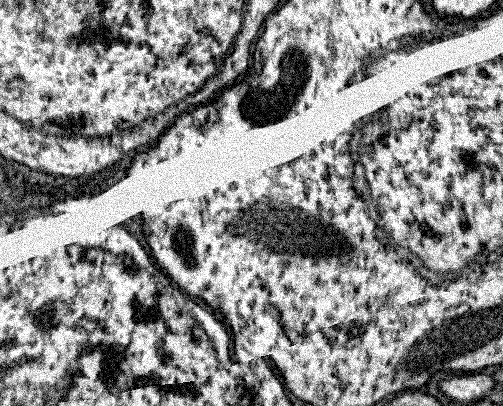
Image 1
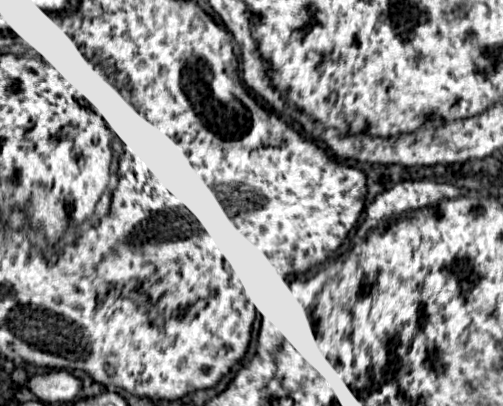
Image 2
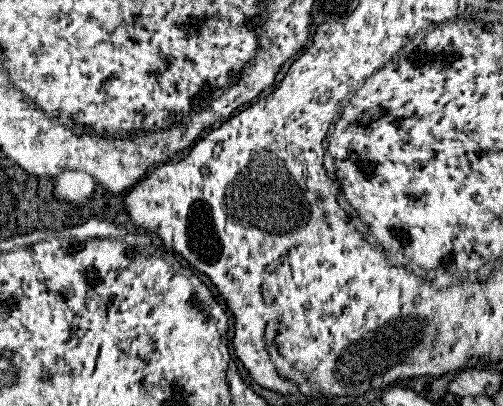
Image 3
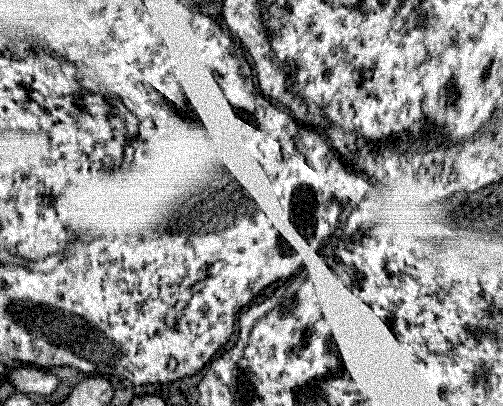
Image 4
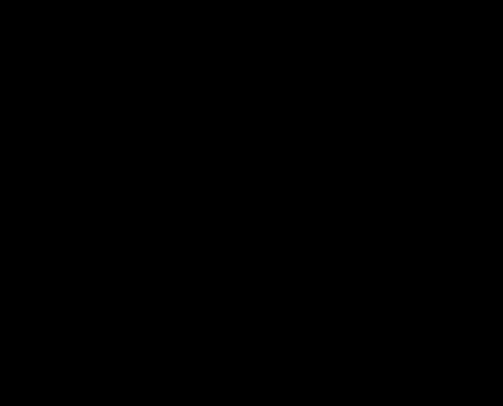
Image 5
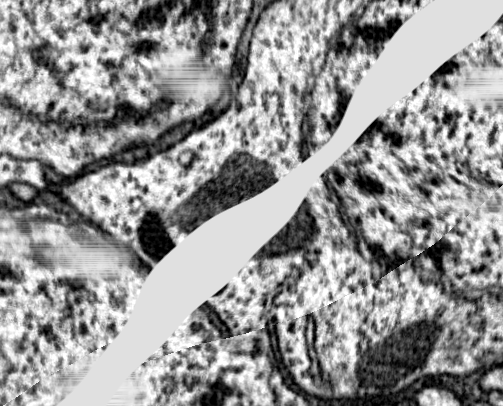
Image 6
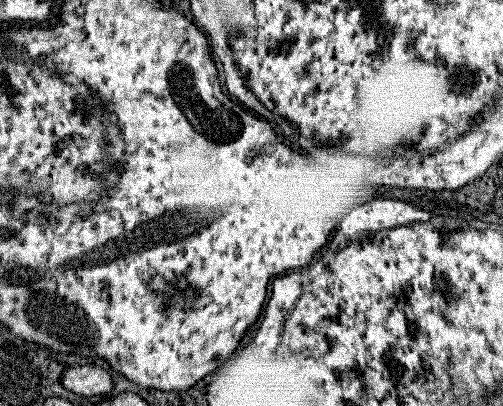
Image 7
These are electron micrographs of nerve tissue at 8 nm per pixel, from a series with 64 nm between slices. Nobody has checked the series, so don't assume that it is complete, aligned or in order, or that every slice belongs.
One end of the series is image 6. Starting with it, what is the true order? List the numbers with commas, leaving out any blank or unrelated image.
6, 3, 4, 1, 2, 7

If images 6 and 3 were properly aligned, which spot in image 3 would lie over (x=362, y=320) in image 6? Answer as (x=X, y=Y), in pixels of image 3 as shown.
(x=324, y=321)

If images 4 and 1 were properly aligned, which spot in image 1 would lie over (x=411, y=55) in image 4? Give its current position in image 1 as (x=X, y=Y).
(x=98, y=63)

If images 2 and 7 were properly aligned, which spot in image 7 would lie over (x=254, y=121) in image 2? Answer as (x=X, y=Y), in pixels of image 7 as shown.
(x=245, y=125)

